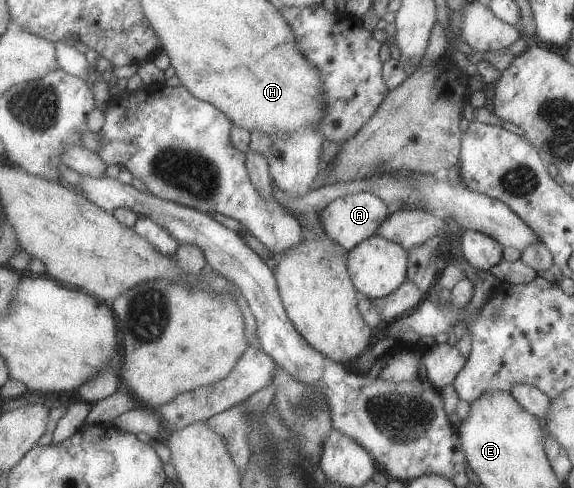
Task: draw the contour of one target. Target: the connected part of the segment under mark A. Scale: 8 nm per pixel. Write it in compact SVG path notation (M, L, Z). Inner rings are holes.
M364 192L332 201L328 207L322 209L319 217L322 220L322 225L326 227L328 235L332 239L336 239L342 247L351 251L362 242L378 234L382 225L390 219L390 215L392 214L390 205L384 199L380 199L376 193Z

